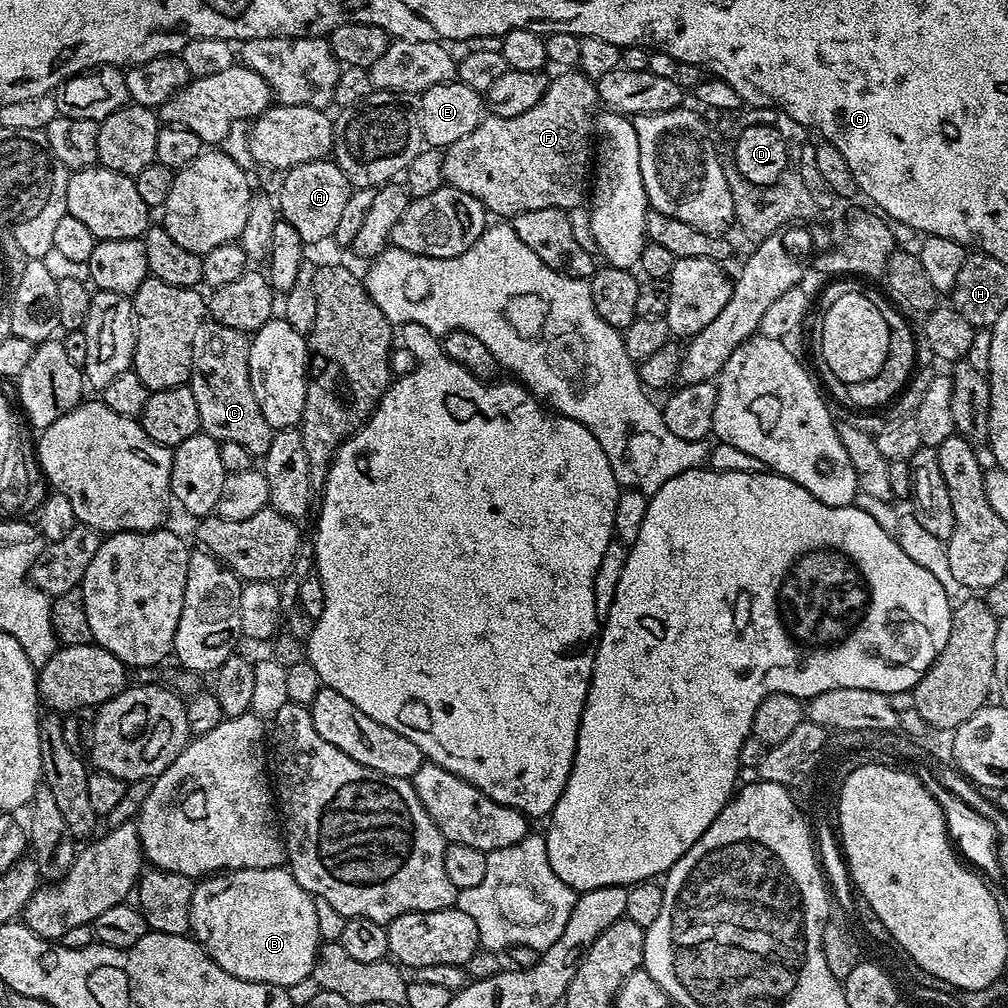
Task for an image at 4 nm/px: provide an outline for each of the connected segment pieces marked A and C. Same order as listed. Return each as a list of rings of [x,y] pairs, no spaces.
[[[335,159],[302,162],[286,171],[286,182],[278,197],[278,212],[286,223],[298,230],[298,238],[302,238],[304,245],[331,241],[338,230],[342,209],[353,191],[347,174],[336,165]]]
[[[208,318],[198,326],[192,347],[190,387],[198,402],[198,418],[202,431],[221,442],[239,442],[254,458],[263,458],[270,450],[274,430],[254,398],[250,386],[250,340],[245,333],[230,330]]]

